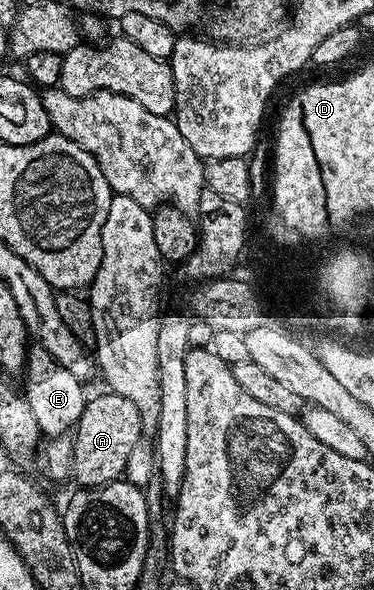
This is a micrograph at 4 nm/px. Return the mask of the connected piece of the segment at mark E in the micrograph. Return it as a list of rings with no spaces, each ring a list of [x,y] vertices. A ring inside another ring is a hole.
[[[32,344],[27,350],[27,363],[22,370],[21,392],[26,397],[29,407],[33,410],[33,419],[37,419],[37,427],[44,438],[62,437],[70,434],[81,419],[82,409],[88,401],[88,394],[83,394],[84,382],[73,377],[53,356]]]

